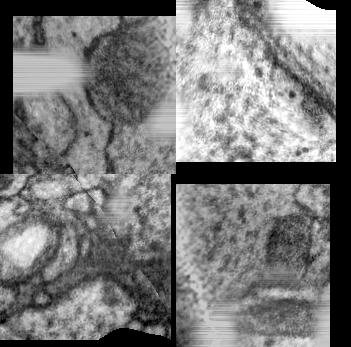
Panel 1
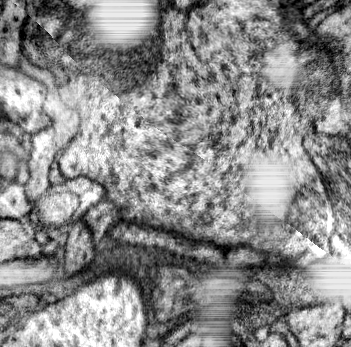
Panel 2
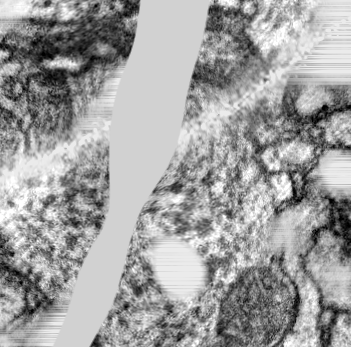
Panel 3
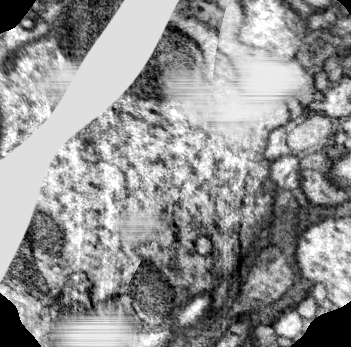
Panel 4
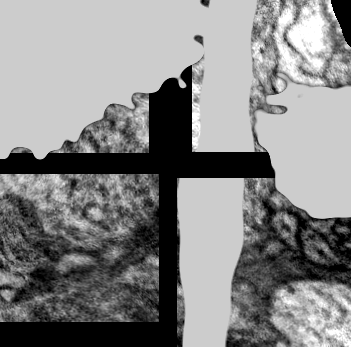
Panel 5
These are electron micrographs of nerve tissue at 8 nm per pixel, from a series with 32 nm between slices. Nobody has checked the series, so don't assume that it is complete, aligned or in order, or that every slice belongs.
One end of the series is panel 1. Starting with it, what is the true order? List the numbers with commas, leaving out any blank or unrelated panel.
1, 3, 4, 5, 2

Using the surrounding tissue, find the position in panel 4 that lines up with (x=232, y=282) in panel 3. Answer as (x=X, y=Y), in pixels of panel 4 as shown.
(x=148, y=102)

